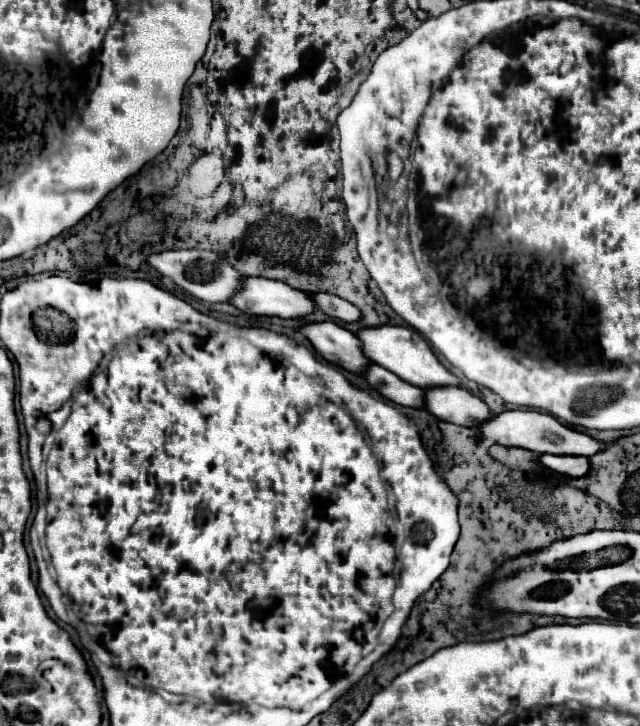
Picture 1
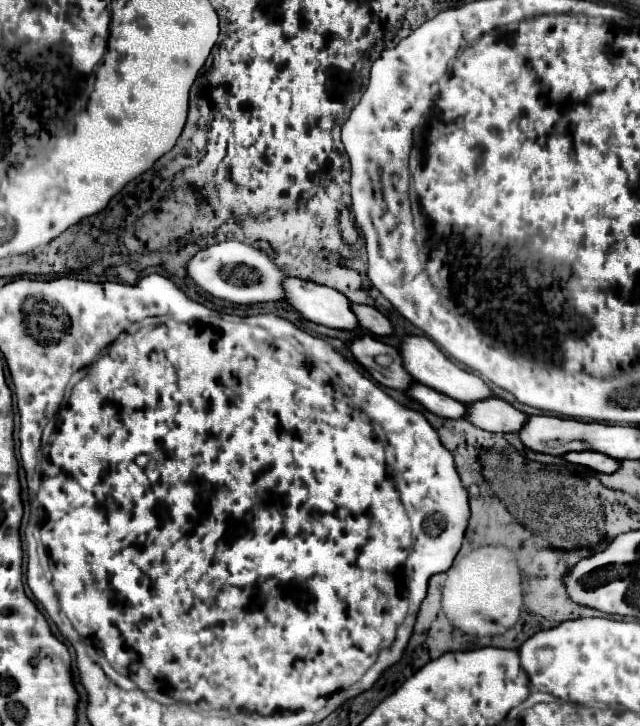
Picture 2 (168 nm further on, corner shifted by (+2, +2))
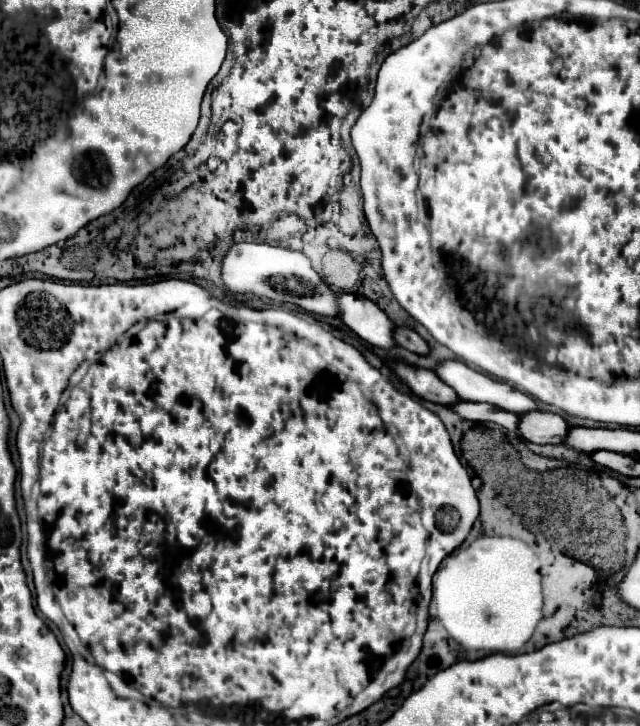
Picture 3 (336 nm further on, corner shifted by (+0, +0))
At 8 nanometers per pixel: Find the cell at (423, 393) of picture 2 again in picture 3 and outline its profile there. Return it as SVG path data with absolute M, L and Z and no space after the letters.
M460 400L448 408L452 412L456 412L460 418L470 420L470 422L492 422L492 424L504 426L506 430L516 430L516 426L518 426L516 414L510 414L510 412L490 406L490 404L474 404L474 402Z

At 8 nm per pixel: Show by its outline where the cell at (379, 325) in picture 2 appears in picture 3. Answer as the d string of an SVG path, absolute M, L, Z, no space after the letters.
M394 326L394 340L398 346L402 346L414 354L428 354L428 344L412 328Z

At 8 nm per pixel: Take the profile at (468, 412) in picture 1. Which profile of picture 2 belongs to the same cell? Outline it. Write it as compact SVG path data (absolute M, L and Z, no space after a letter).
M488 398L468 404L468 420L488 432L520 432L528 422L528 414L502 398Z

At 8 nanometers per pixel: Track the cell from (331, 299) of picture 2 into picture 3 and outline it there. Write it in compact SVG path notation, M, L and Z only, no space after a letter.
M336 292L336 302L338 302L338 318L362 340L382 348L390 348L396 344L390 338L388 316L372 300L360 294Z

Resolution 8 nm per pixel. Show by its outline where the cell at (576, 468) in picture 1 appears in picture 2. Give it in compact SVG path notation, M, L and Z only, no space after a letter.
M570 452L564 458L572 464L580 464L580 466L592 468L596 472L604 472L604 474L616 472L616 468L620 468L620 462L616 462L610 456L604 456L600 452Z

